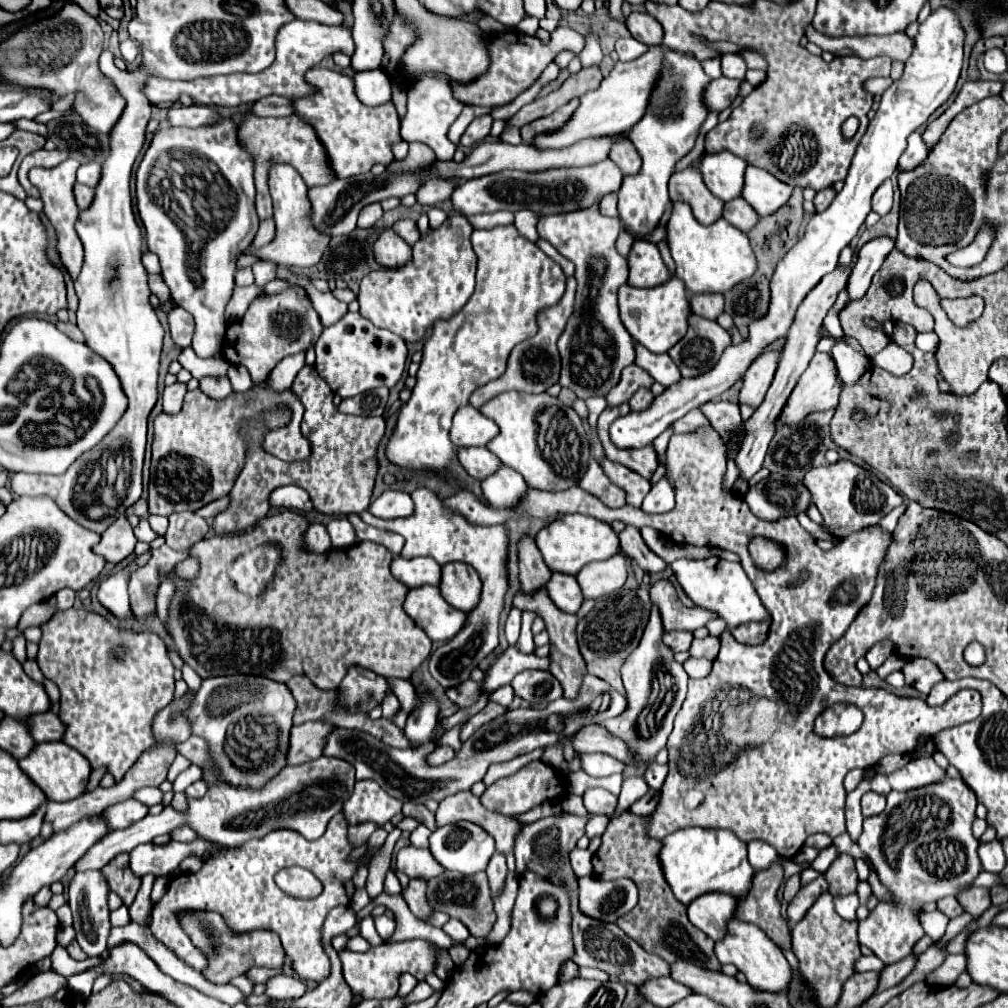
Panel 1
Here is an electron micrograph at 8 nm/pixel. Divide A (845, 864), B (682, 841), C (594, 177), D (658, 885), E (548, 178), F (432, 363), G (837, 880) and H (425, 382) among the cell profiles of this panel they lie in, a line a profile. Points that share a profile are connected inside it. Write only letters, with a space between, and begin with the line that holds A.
A G
B
C E
D
F H

